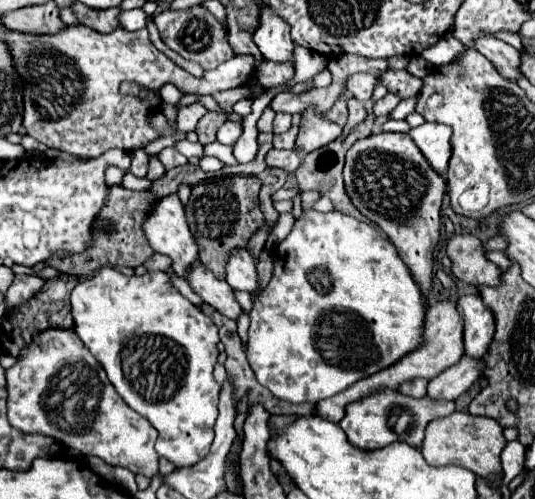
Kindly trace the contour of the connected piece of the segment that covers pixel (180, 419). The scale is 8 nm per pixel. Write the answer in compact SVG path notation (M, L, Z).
M109 266L75 286L71 292L71 314L77 336L105 368L117 394L159 432L157 454L171 460L177 468L193 466L205 458L213 442L213 424L217 420L219 402L219 384L213 378L213 366L219 356L219 334L211 318L177 292L167 272L125 276Z

